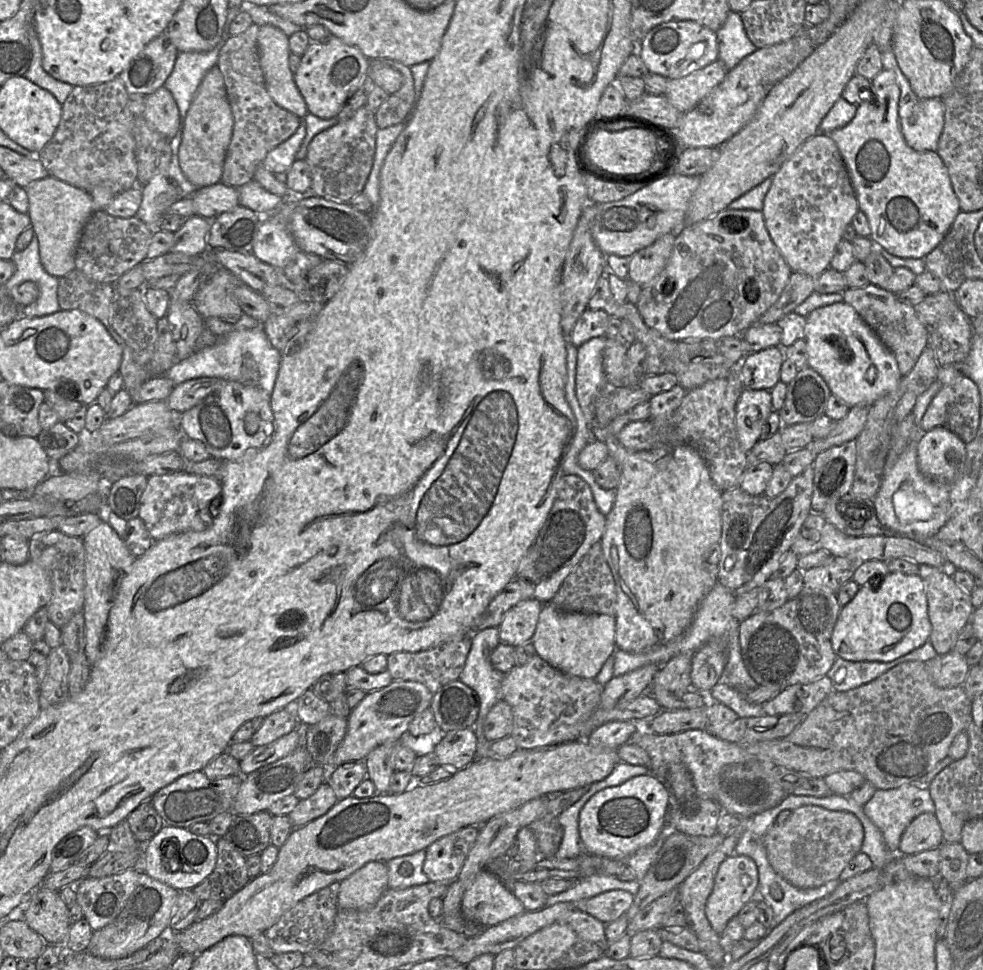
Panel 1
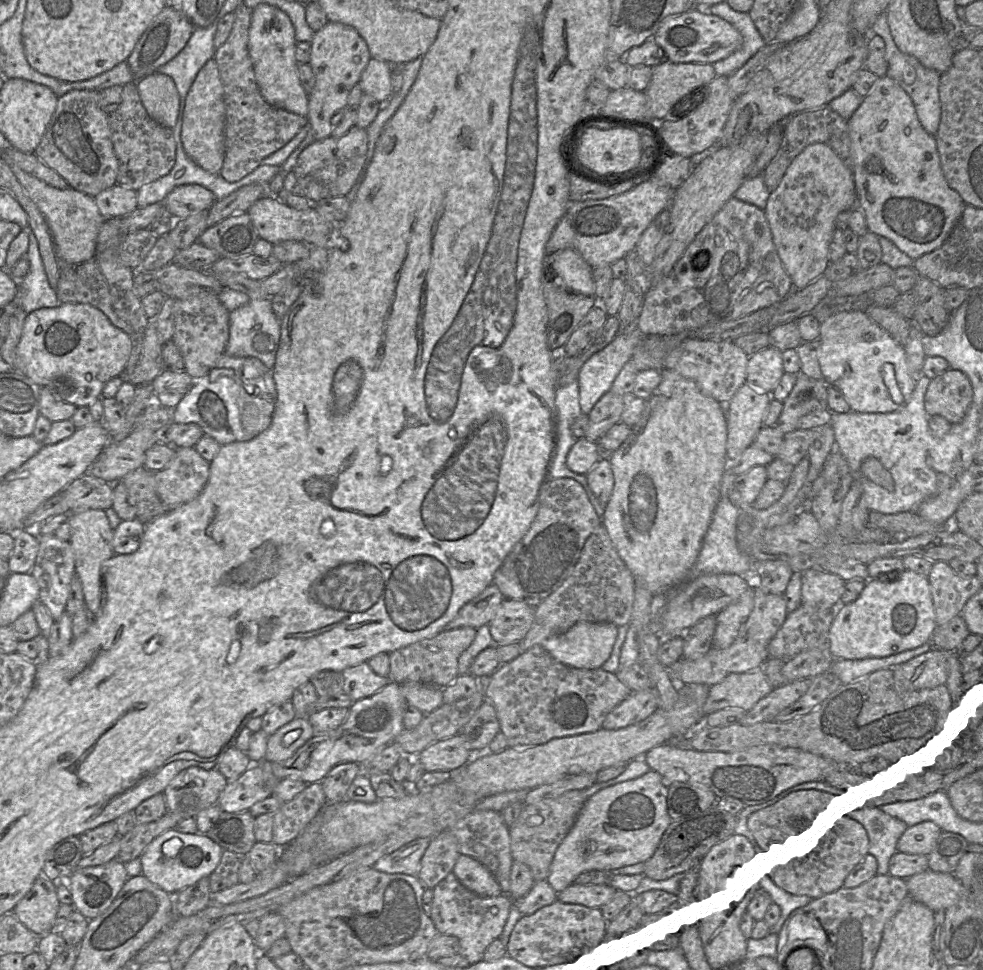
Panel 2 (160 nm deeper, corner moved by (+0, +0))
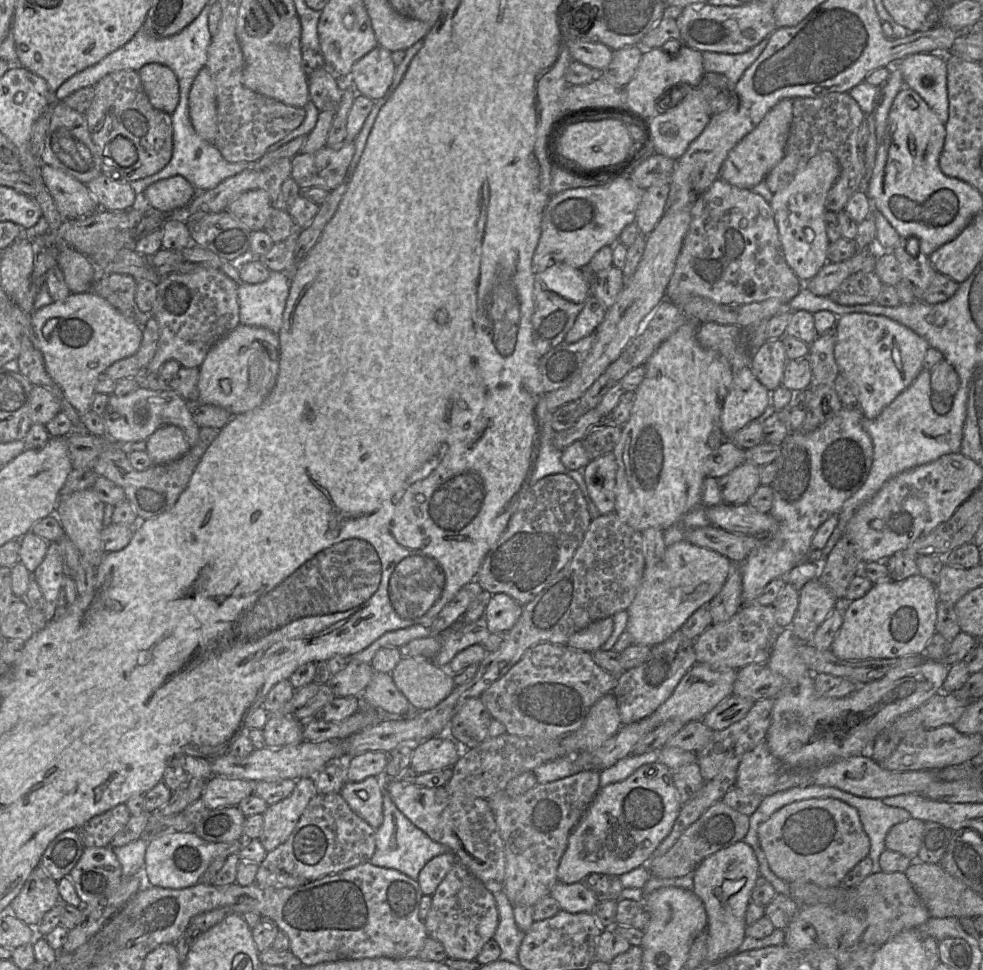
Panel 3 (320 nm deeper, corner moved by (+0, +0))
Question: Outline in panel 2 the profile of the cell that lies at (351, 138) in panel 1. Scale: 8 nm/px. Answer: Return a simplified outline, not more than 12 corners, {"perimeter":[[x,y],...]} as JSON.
{"perimeter":[[366,129],[309,144],[292,169],[311,204],[346,196],[361,173]]}

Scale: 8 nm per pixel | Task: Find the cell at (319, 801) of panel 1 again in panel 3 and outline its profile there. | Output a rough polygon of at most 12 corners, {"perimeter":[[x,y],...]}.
{"perimeter":[[313,778],[296,780],[268,805],[259,837],[267,852],[288,839],[317,794]]}

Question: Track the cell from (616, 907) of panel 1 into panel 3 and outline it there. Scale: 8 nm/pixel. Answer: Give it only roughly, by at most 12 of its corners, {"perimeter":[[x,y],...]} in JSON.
{"perimeter":[[557,881],[549,896],[560,910],[593,913],[598,903],[582,882]]}

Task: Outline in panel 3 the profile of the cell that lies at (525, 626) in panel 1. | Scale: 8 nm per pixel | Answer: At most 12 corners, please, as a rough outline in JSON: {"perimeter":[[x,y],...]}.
{"perimeter":[[504,593],[488,596],[490,633],[506,633],[523,606]]}

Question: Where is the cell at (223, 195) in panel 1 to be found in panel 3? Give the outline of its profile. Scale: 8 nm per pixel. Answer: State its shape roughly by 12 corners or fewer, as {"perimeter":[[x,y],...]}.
{"perimeter":[[176,175],[151,184],[144,198],[153,210],[182,214],[197,189]]}

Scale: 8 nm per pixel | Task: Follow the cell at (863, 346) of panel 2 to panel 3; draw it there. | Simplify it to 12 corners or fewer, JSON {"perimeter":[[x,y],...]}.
{"perimeter":[[882,315],[838,317],[834,357],[863,417],[922,371],[926,339]]}

